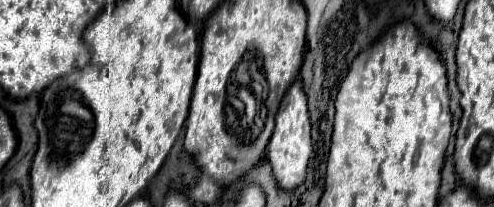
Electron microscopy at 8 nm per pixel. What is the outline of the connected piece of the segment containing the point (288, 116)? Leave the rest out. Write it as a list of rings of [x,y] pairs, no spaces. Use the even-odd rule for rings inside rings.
[[[296,79],[280,103],[280,109],[276,113],[276,127],[274,127],[270,145],[268,145],[268,161],[272,165],[272,171],[274,171],[274,177],[276,177],[280,189],[292,191],[300,183],[304,183],[308,159],[312,155],[310,129],[312,129],[312,125],[310,125],[310,117],[308,117],[306,93],[302,89],[302,81]]]

